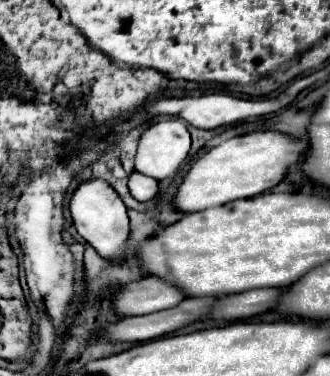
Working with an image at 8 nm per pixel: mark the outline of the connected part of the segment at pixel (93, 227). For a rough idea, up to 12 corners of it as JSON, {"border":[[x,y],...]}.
{"border":[[105,180],[69,202],[77,232],[119,264],[129,240],[123,200]]}

